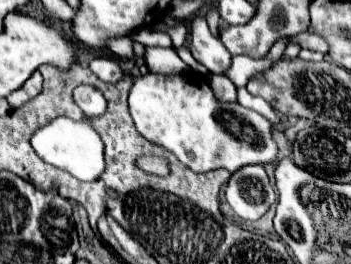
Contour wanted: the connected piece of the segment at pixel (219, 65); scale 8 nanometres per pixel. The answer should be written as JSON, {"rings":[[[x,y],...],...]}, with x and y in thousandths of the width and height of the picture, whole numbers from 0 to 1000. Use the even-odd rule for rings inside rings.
{"rings":[[[553,68],[541,98],[541,197],[547,212],[581,242],[610,280],[638,280],[655,258],[655,197],[638,182],[638,167],[610,144],[593,114],[593,91],[581,68]]]}

